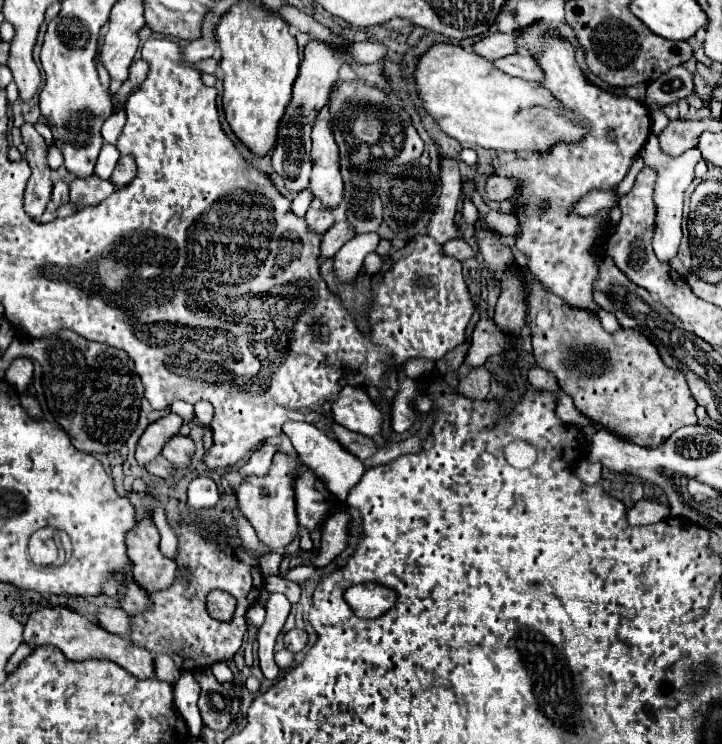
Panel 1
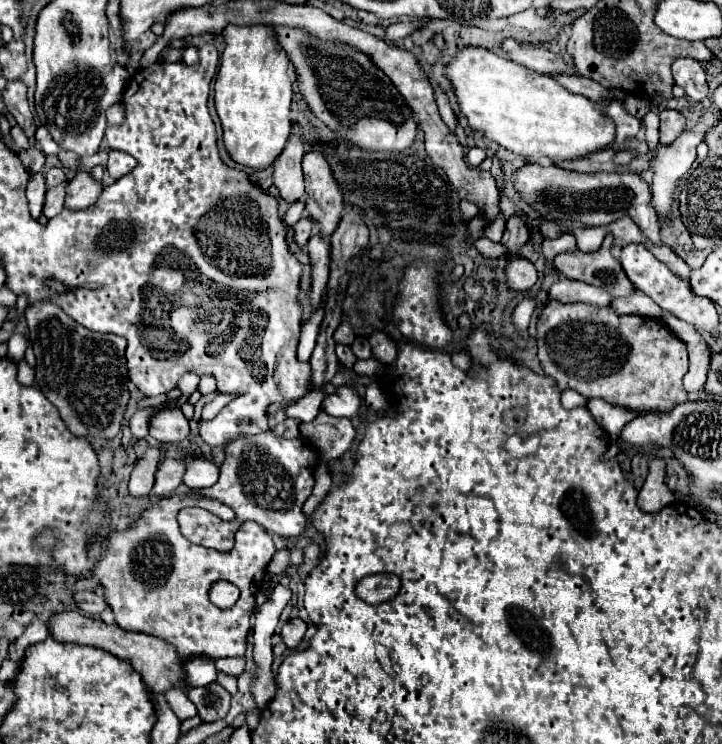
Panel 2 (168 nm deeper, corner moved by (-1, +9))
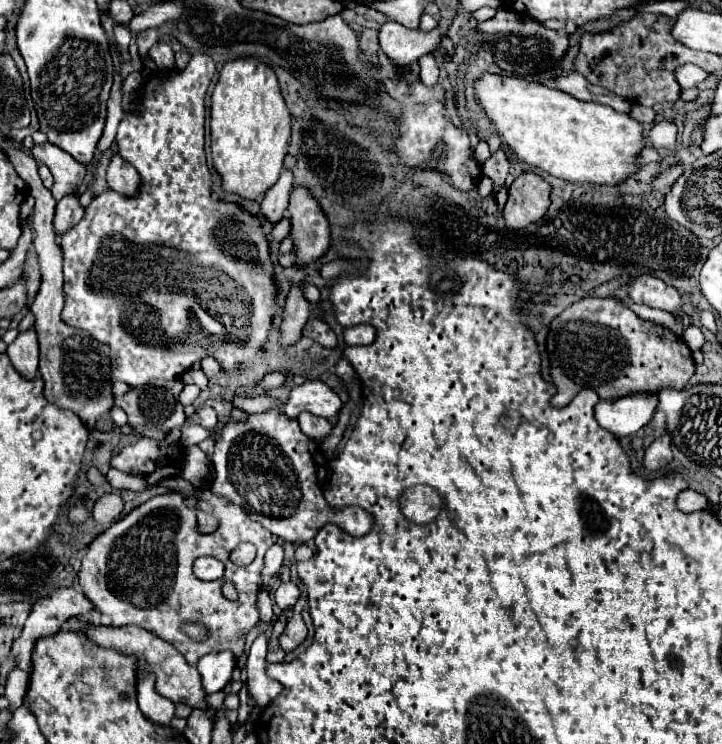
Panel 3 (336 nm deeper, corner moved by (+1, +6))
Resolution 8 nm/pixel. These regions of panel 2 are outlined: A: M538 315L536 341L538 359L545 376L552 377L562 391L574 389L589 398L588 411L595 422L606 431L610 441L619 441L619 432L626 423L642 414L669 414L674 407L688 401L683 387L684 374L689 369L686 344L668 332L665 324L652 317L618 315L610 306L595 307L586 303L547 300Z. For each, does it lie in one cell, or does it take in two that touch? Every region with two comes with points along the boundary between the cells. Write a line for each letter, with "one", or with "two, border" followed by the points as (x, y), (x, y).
A: two, border (589, 399), (593, 397), (603, 398), (614, 405), (637, 414)

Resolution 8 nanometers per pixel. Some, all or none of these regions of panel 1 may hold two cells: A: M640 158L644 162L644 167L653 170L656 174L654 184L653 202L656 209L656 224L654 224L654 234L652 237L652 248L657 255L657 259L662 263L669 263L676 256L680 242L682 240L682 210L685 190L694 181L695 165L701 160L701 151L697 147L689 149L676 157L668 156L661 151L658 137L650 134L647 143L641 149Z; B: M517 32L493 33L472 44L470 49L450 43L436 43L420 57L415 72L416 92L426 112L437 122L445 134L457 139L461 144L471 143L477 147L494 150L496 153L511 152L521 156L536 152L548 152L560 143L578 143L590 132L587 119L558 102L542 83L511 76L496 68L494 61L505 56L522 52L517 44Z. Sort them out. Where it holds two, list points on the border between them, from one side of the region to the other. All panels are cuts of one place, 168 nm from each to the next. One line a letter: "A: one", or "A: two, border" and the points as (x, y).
A: one
B: two, border (471, 47), (478, 55), (493, 61)

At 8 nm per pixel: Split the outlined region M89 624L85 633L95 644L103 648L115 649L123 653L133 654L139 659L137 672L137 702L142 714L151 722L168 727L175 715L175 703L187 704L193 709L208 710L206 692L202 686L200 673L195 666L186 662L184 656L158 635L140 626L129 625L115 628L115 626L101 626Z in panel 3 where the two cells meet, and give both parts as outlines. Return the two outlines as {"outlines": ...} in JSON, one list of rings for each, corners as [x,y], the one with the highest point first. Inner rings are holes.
{"outlines":[[[[95,623],[96,626],[93,626],[93,624],[89,624],[85,629],[85,633],[92,642],[103,646],[103,648],[115,649],[123,653],[136,655],[139,659],[138,680],[142,679],[147,673],[153,673],[156,675],[156,691],[161,696],[168,698],[173,703],[187,704],[193,709],[209,709],[209,704],[206,701],[207,694],[202,686],[198,669],[188,664],[184,656],[172,644],[140,626],[129,625],[115,628],[112,625],[101,626]]],[[[147,673],[137,681],[137,702],[151,722],[168,727],[175,715],[175,703],[161,696],[155,687],[156,675]]]]}

